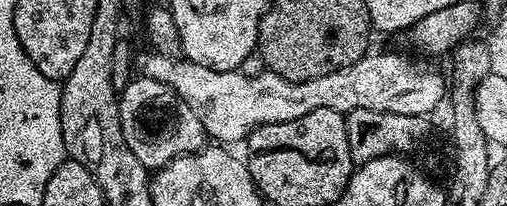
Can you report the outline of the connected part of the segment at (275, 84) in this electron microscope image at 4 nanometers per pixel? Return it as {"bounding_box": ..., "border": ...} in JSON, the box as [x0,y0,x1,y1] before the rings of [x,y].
{"bounding_box":[141,51,449,143],"border":[[[154,51],[148,52],[148,57],[143,61],[143,69],[141,69],[142,76],[149,79],[157,79],[157,83],[165,83],[173,92],[181,99],[185,99],[185,103],[189,103],[189,111],[193,111],[193,115],[197,115],[197,119],[201,119],[201,127],[204,134],[208,138],[211,137],[212,142],[215,143],[231,143],[227,141],[239,141],[242,142],[249,134],[262,125],[268,125],[269,123],[285,123],[289,119],[301,119],[301,115],[309,115],[309,111],[317,111],[321,107],[329,107],[333,111],[346,115],[349,111],[354,109],[364,109],[365,111],[385,111],[386,113],[392,113],[393,115],[417,115],[422,117],[424,115],[431,115],[431,112],[438,107],[439,104],[444,104],[445,98],[449,93],[449,85],[439,73],[434,73],[431,69],[418,69],[415,65],[410,65],[405,58],[401,57],[397,53],[375,53],[375,51],[368,52],[367,56],[363,57],[357,63],[353,63],[349,67],[345,67],[341,71],[333,71],[329,75],[321,75],[317,79],[309,79],[308,81],[290,81],[289,79],[281,79],[281,75],[266,71],[255,76],[249,74],[243,74],[240,71],[230,69],[229,71],[213,71],[209,67],[201,67],[197,63],[188,61],[186,59],[180,59],[179,57],[170,57],[169,55],[163,55]]]}

